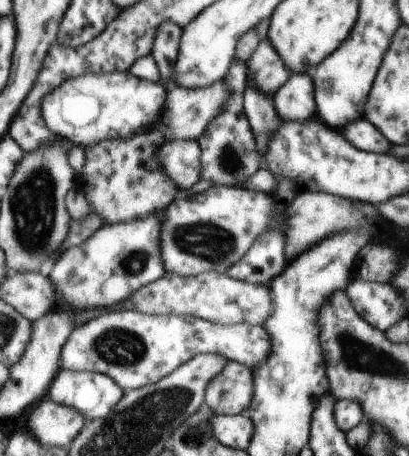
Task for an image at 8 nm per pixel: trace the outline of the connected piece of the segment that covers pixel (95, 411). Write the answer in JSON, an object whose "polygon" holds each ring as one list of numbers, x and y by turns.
{"polygon":[[60,370,46,397,60,405,76,408,85,417,86,423,89,423,95,419,105,418,115,409,124,398,124,391,111,376,100,372]]}

